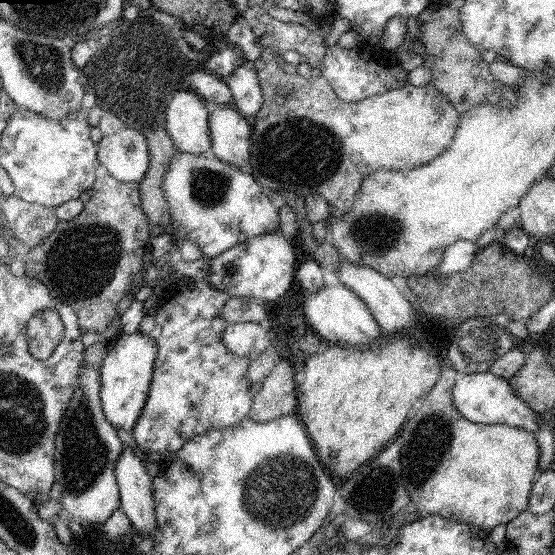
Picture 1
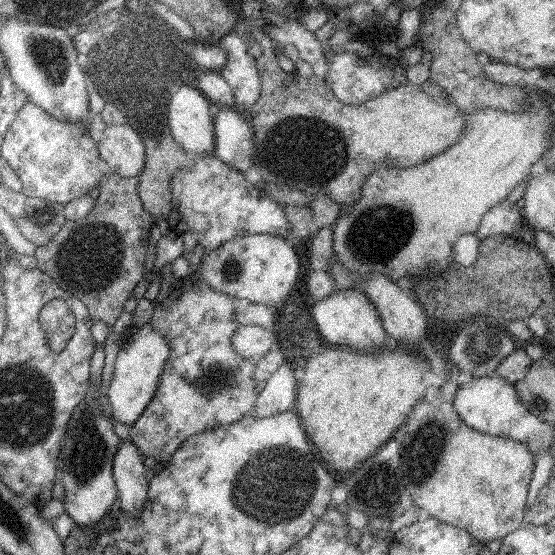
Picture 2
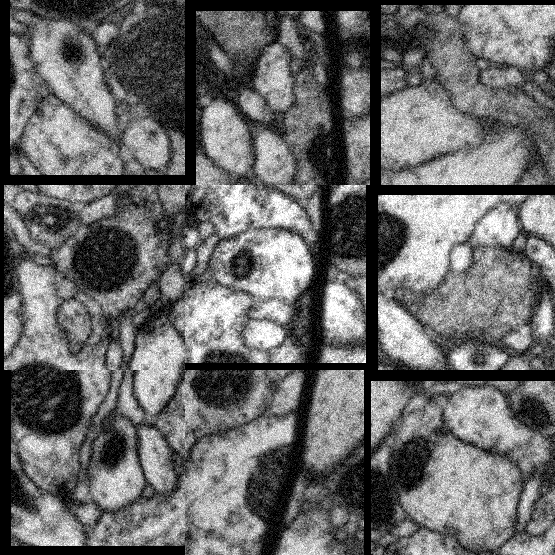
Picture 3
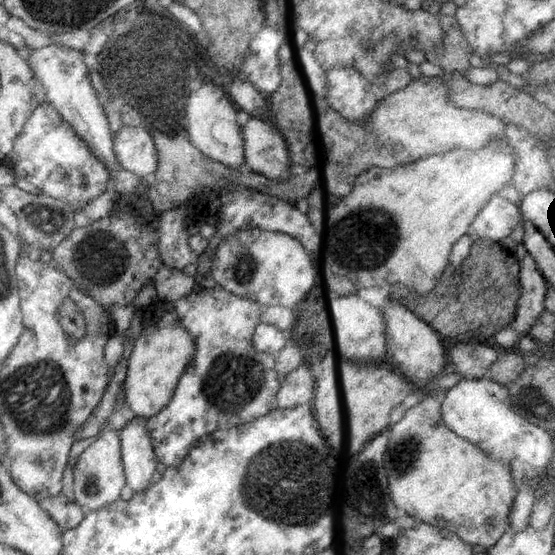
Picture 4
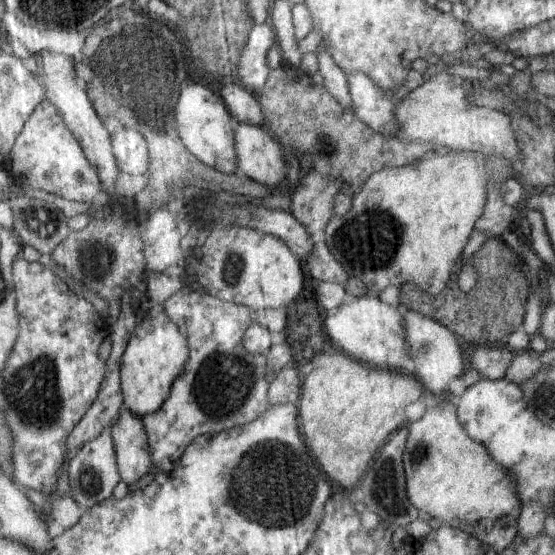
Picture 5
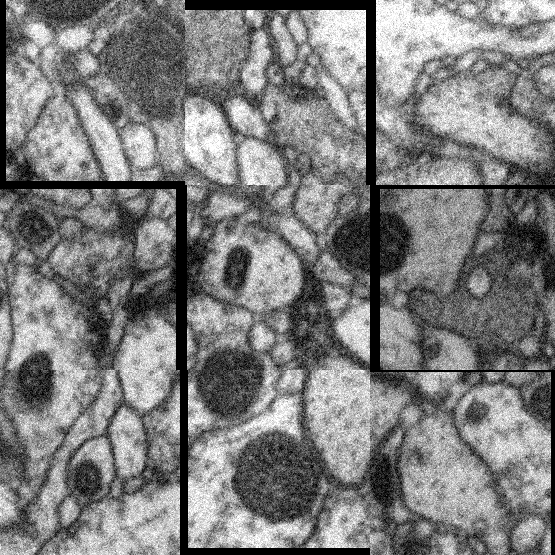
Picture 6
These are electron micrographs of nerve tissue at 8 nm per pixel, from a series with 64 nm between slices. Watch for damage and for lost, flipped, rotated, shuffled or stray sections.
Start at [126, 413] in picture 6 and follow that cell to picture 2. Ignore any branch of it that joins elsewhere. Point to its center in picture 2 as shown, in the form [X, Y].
[130, 473]

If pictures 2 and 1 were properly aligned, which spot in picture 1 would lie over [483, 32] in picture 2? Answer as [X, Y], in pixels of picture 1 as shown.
[487, 31]

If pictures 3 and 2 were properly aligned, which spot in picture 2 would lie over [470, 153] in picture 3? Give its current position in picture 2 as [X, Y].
[473, 150]

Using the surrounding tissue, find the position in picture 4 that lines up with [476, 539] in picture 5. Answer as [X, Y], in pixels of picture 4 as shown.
[463, 540]

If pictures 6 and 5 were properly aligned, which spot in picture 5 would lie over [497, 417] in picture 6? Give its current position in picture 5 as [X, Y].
[502, 415]

